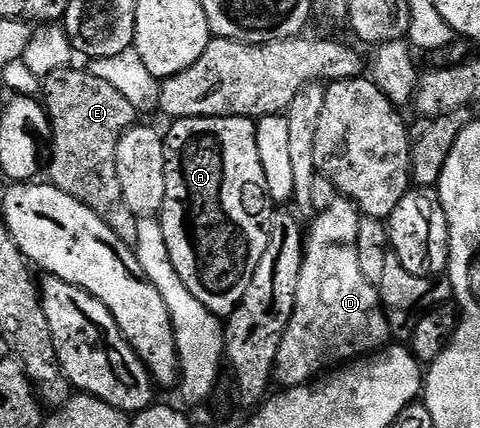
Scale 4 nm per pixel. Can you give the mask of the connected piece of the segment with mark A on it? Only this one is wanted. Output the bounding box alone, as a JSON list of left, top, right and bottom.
[157,117,273,315]

